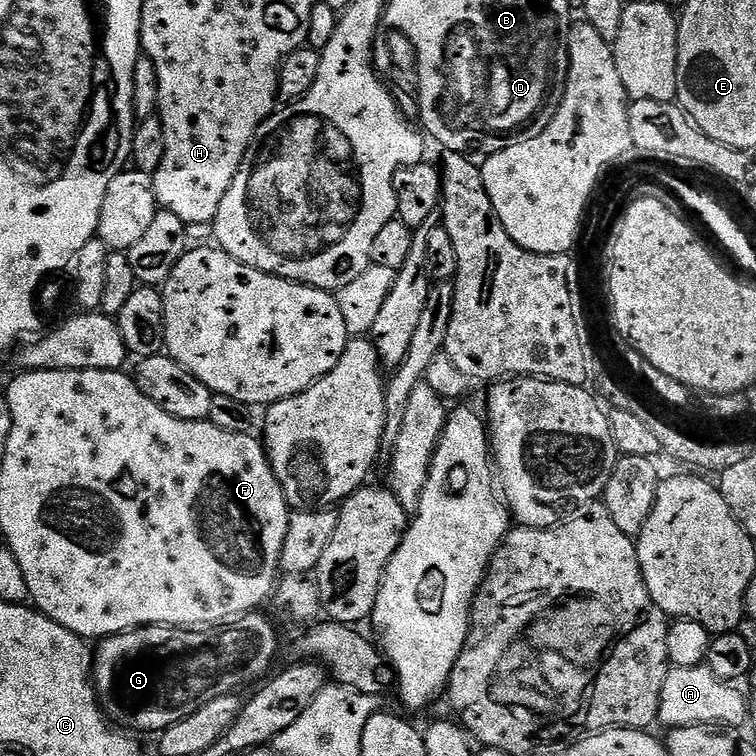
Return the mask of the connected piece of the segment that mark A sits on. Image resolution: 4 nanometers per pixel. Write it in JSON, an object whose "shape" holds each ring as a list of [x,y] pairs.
{"shape":[[[706,666],[695,668],[669,667],[666,674],[666,682],[662,682],[662,698],[660,699],[659,723],[665,724],[665,729],[685,728],[695,724],[720,724],[723,726],[740,726],[740,723],[748,716],[748,704],[744,696],[739,692],[735,683],[720,680]]]}

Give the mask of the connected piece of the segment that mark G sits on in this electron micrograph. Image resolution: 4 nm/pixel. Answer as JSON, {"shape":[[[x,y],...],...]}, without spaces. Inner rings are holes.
{"shape":[[[263,611],[246,612],[243,616],[235,617],[231,622],[214,624],[211,626],[201,626],[199,628],[177,628],[171,624],[148,624],[145,628],[131,628],[129,632],[120,632],[117,636],[106,636],[99,641],[100,649],[97,647],[94,652],[94,663],[92,665],[92,679],[96,686],[97,697],[113,725],[124,730],[131,730],[133,733],[153,732],[159,734],[164,729],[174,726],[174,722],[182,722],[194,710],[206,706],[206,702],[214,702],[214,698],[219,696],[233,695],[243,684],[248,684],[251,680],[259,681],[269,675],[268,667],[276,660],[276,628],[272,625],[272,620],[268,616],[263,616]]]}

